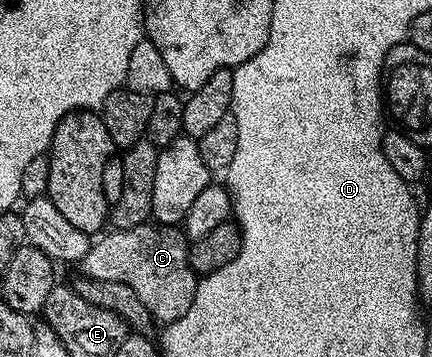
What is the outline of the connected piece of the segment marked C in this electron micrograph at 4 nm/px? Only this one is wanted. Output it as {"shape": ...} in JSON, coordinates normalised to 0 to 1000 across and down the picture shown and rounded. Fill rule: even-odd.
{"shape":[[[336,627],[299,644],[241,650],[206,686],[190,737],[192,776],[215,790],[271,790],[310,807],[310,829],[338,852],[363,905],[412,896],[454,826],[458,773],[435,737],[428,658],[377,627]]]}

